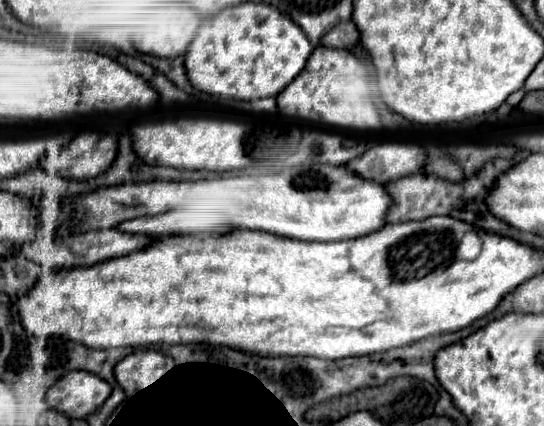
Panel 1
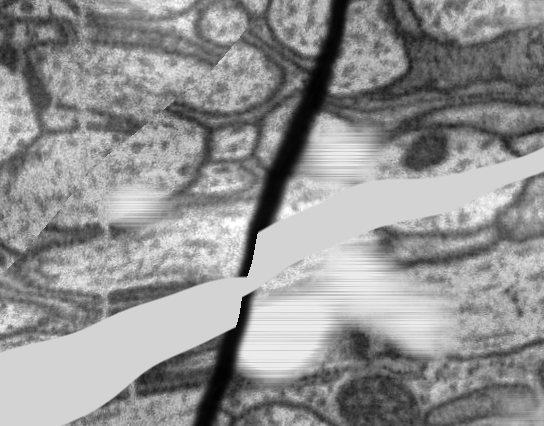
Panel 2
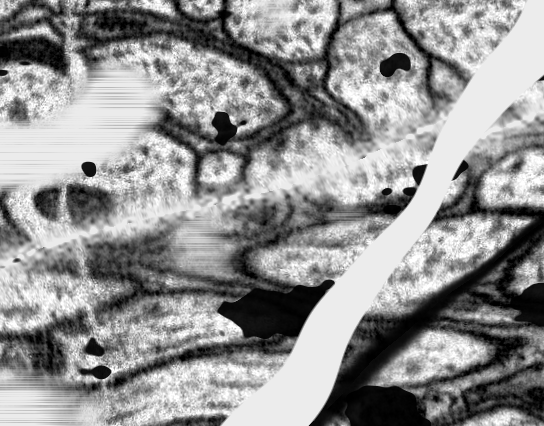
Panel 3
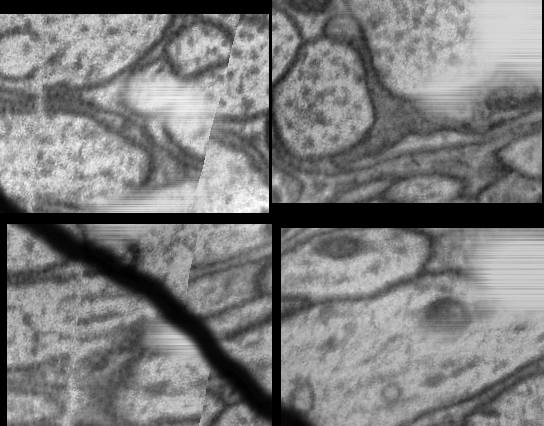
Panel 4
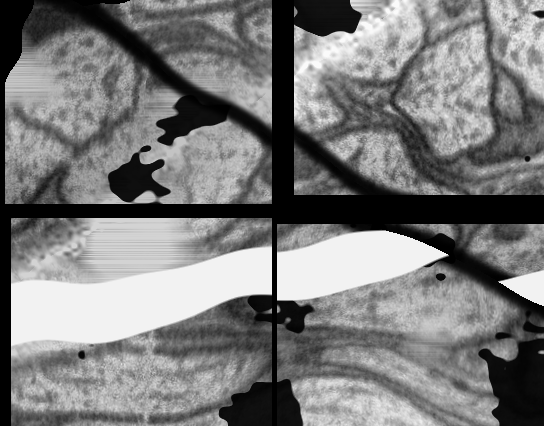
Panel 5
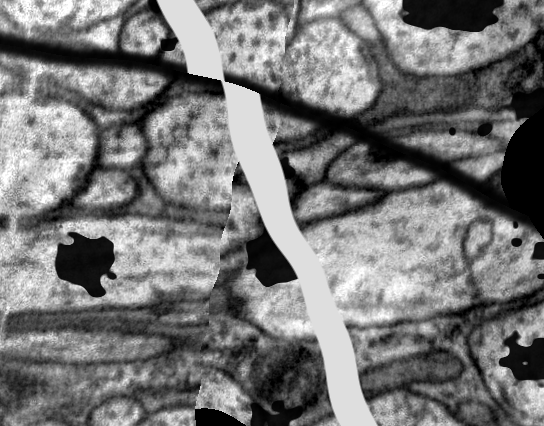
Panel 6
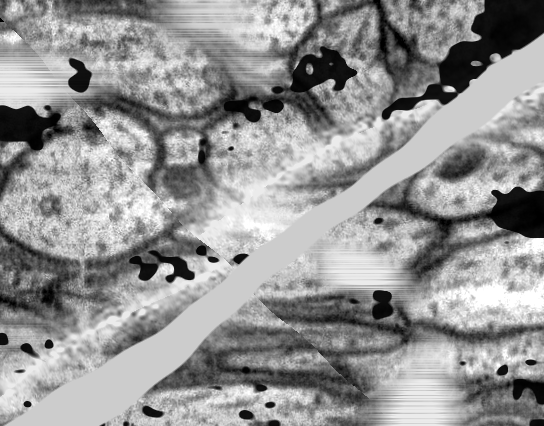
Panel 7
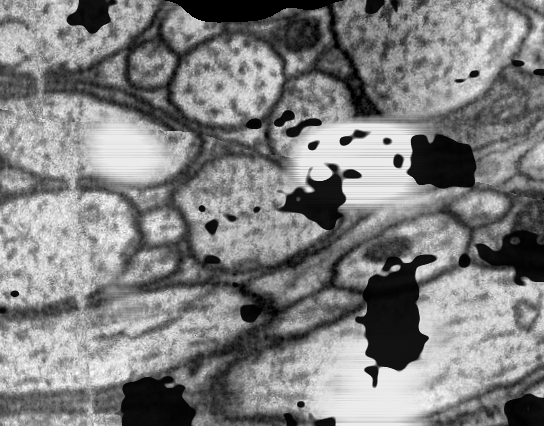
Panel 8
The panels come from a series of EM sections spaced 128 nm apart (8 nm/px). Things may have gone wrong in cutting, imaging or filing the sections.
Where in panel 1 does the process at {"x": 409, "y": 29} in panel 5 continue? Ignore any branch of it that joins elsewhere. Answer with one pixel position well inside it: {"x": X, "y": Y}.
{"x": 249, "y": 52}

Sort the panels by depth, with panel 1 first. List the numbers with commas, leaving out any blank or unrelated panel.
1, 4, 8, 6, 2, 7, 5, 3

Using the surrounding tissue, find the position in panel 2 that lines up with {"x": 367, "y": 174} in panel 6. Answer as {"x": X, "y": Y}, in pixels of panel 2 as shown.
{"x": 397, "y": 230}

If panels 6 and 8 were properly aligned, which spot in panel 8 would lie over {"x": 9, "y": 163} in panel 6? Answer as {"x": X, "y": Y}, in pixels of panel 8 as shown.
{"x": 69, "y": 251}

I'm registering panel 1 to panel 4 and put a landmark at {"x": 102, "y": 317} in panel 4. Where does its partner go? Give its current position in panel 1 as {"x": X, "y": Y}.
{"x": 73, "y": 230}

